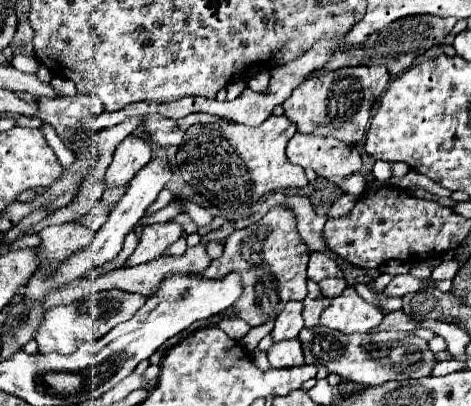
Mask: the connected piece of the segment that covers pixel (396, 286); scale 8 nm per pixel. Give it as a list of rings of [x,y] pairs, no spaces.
[[[399,274],[399,276],[395,276],[393,280],[391,280],[391,284],[381,292],[381,294],[385,294],[385,296],[405,296],[405,294],[409,294],[409,292],[417,292],[417,290],[421,290],[423,286],[431,286],[433,282],[423,282],[423,280],[419,280],[419,278],[413,278],[413,276],[409,276],[409,274]]]

